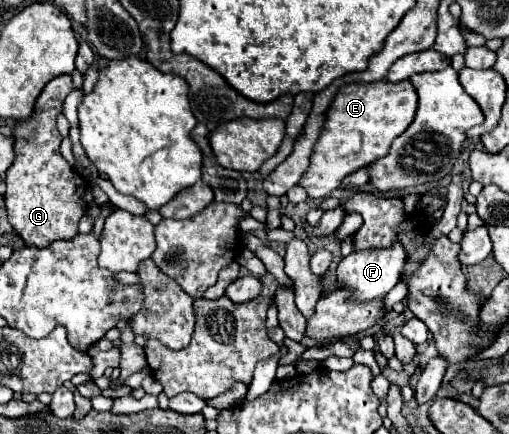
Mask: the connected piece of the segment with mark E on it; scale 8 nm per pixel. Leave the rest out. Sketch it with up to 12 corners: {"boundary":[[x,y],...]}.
{"boundary":[[409,80],[341,86],[299,184],[331,196],[409,128]]}

